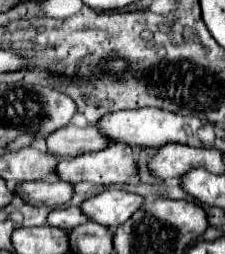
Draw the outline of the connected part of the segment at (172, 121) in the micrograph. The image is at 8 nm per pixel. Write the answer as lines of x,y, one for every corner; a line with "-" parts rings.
155,108
109,112
95,124
95,128
109,142
125,142
129,146
159,148
159,146
165,146
167,142
183,142
187,146
199,146
199,136
197,136
199,120
197,118
187,118
187,116
179,116
179,114
171,114
171,112
155,110

